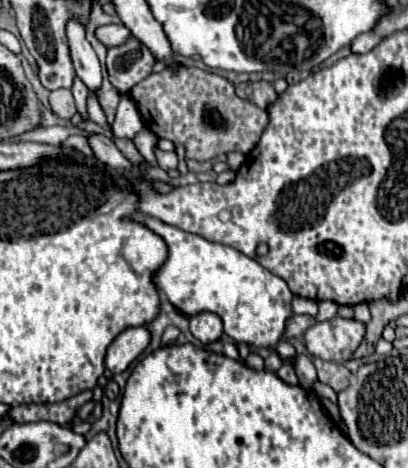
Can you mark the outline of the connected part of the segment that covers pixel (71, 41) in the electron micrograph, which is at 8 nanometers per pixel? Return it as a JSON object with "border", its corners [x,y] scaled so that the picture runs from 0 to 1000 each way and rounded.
{"border":[[[172,41],[162,75],[167,75],[167,100],[186,160],[216,182],[221,194],[235,194],[250,177],[250,156],[245,156],[240,122],[225,96],[206,79],[206,53],[186,49],[186,41]]]}

